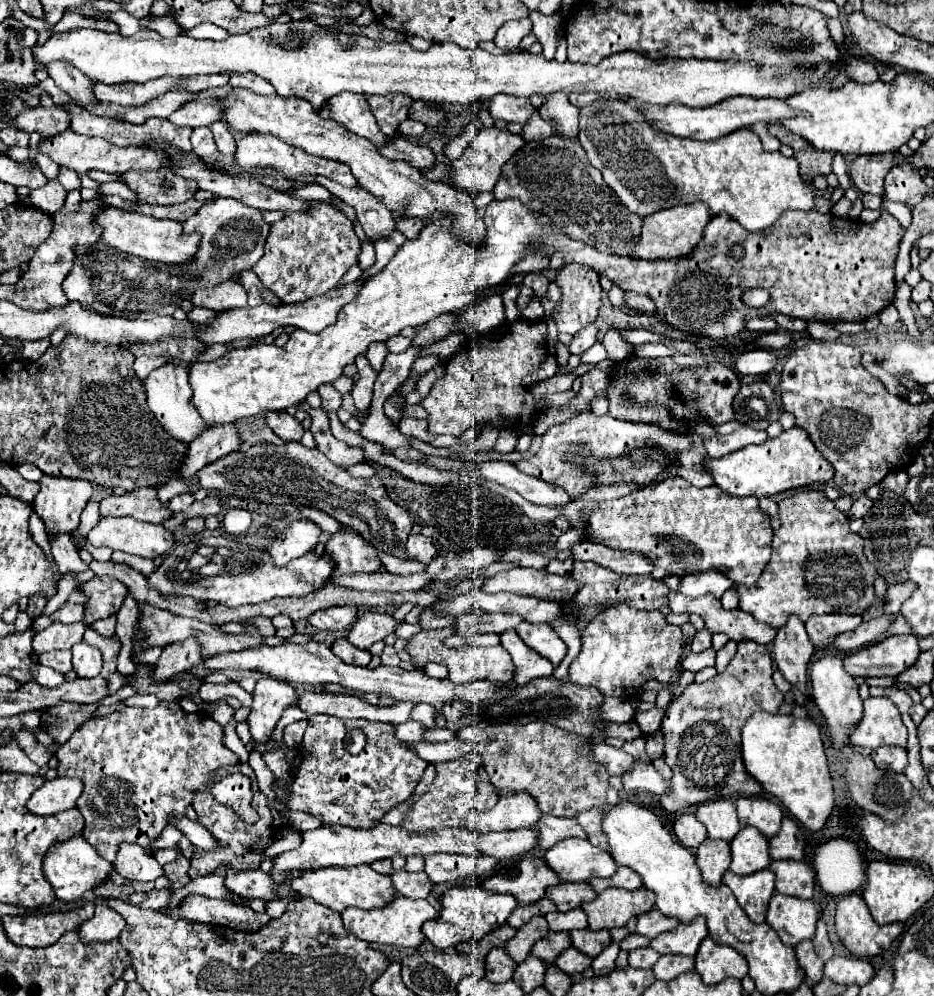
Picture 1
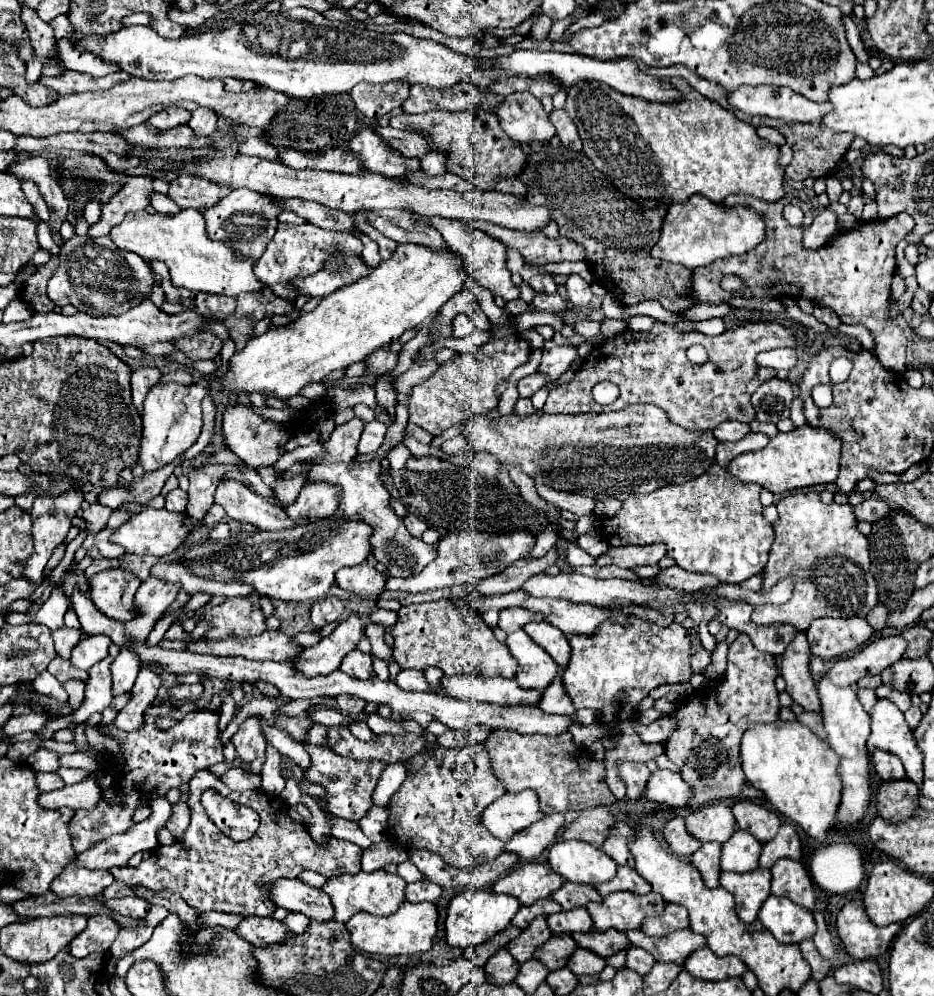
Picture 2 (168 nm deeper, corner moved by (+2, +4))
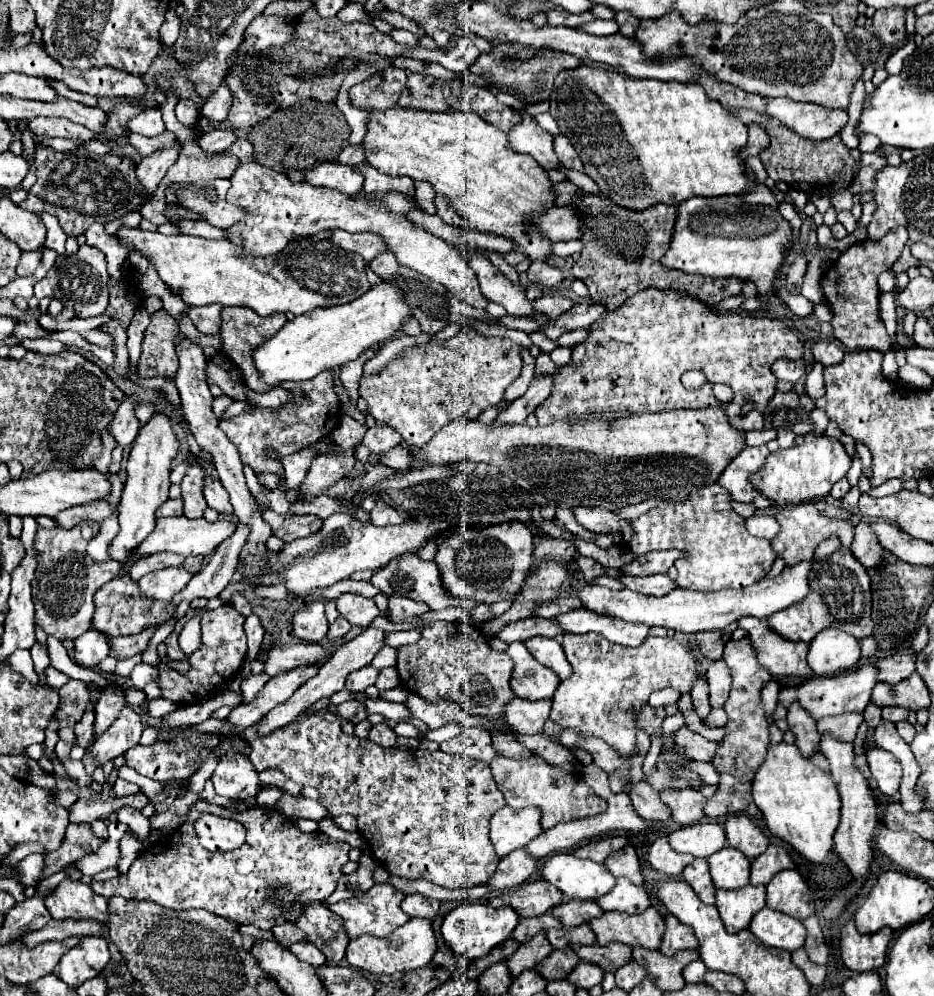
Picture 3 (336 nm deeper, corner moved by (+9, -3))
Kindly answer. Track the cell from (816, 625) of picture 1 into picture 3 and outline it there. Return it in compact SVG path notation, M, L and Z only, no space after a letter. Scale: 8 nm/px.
M823 629L819 637L809 643L809 667L817 675L835 675L851 669L861 659L861 645L851 633L839 629Z

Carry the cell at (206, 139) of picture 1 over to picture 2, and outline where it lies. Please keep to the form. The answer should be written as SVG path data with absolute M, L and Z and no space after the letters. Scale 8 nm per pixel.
M198 108L192 112L192 118L188 122L188 126L196 132L196 134L214 134L216 132L216 112L208 110L208 108Z

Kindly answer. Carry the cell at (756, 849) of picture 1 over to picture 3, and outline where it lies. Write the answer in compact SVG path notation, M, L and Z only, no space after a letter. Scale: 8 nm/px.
M729 845L723 847L719 853L711 855L707 863L717 889L739 889L749 883L751 861Z

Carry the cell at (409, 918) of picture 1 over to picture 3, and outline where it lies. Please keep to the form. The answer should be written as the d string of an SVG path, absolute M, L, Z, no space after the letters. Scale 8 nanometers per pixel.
M411 917L405 925L401 925L399 929L395 929L395 933L391 933L389 937L355 937L349 941L347 945L347 961L351 963L351 967L357 969L365 969L371 973L383 973L383 975L395 975L395 973L403 973L403 971L411 971L417 967L423 967L431 961L431 957L435 955L437 945L435 945L435 935L431 929L431 921L423 921L423 917Z

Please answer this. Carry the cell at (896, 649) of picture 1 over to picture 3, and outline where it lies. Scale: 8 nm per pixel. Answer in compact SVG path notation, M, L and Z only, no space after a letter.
M867 661L861 667L841 673L841 675L825 675L825 677L811 677L799 687L787 687L779 693L779 703L789 707L791 701L799 701L815 719L827 717L827 715L841 715L847 711L863 711L865 705L871 699L871 689L877 683L877 667L875 663Z

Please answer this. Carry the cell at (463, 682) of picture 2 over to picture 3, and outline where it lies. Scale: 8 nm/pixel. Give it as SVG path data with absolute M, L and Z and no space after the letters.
M513 697L503 709L503 719L519 733L535 735L543 731L543 723L549 717L551 699L543 701L527 701Z

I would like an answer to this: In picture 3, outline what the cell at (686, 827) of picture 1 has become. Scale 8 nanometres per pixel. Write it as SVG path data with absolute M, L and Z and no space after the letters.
M661 835L657 841L653 841L651 849L649 849L649 863L653 869L657 869L659 873L663 873L665 877L679 877L681 871L693 861L695 857L691 855L683 855L683 853L675 853L675 849L671 849L667 835Z

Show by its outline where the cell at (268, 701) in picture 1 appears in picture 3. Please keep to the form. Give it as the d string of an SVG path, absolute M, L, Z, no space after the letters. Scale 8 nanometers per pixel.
M229 749L225 755L221 755L211 781L217 795L233 799L247 799L261 787L255 765L251 765L251 759L237 749Z

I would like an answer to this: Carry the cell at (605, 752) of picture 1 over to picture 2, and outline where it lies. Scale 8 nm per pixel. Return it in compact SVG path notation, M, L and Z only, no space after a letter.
M622 762L618 766L618 772L628 788L628 798L630 800L638 800L644 798L644 790L646 790L646 782L650 778L650 770L646 764L640 762Z

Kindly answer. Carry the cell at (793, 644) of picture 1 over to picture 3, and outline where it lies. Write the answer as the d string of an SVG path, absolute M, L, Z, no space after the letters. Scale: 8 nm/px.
M797 701L789 705L787 723L789 729L795 733L795 745L801 749L805 757L811 757L811 753L819 751L821 735L817 731L817 721Z

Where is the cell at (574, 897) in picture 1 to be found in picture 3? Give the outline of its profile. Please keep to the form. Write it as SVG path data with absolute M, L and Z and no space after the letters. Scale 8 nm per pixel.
M567 899L555 909L551 909L551 915L559 919L565 927L575 927L581 923L587 923L593 917L599 917L603 909L595 901L579 901L579 899Z

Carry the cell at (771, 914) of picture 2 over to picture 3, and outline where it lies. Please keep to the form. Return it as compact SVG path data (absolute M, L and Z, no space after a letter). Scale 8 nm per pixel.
M763 907L751 921L749 931L767 947L795 951L805 943L805 925L785 913Z

